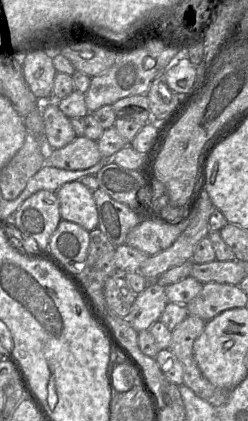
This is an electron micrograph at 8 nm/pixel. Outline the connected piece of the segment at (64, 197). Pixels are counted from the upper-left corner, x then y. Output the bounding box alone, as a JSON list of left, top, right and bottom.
[55,180,98,232]

